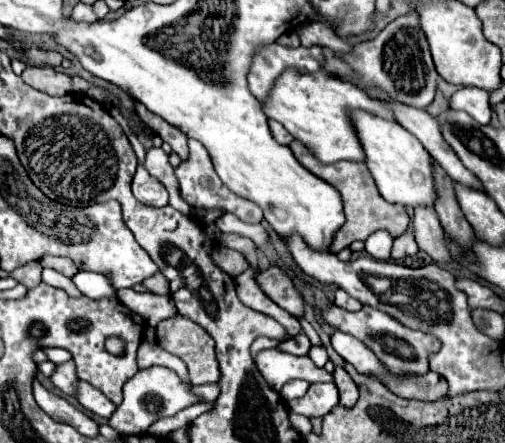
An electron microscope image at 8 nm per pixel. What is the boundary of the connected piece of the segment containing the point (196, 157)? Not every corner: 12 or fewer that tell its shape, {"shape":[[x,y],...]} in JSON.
{"shape":[[188,140],[190,158],[176,168],[192,208],[222,208],[262,222],[254,202],[232,194],[204,146]]}

